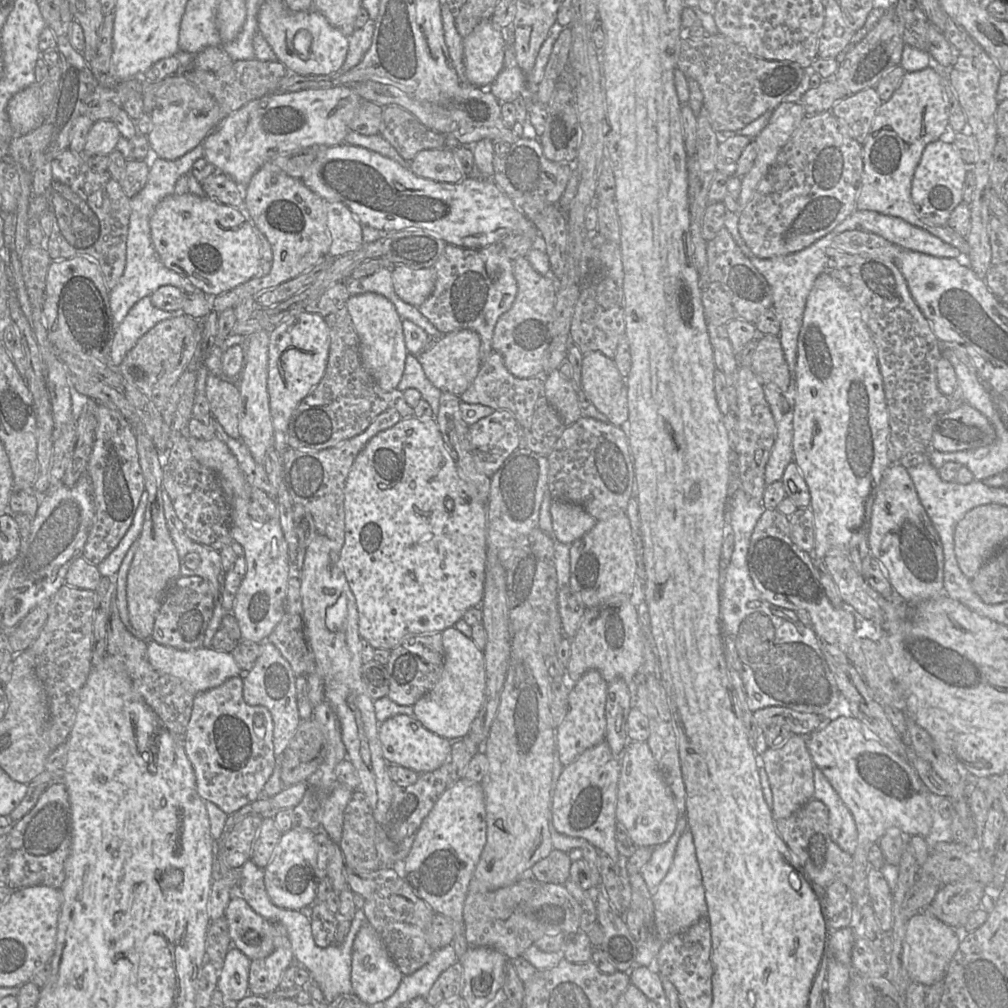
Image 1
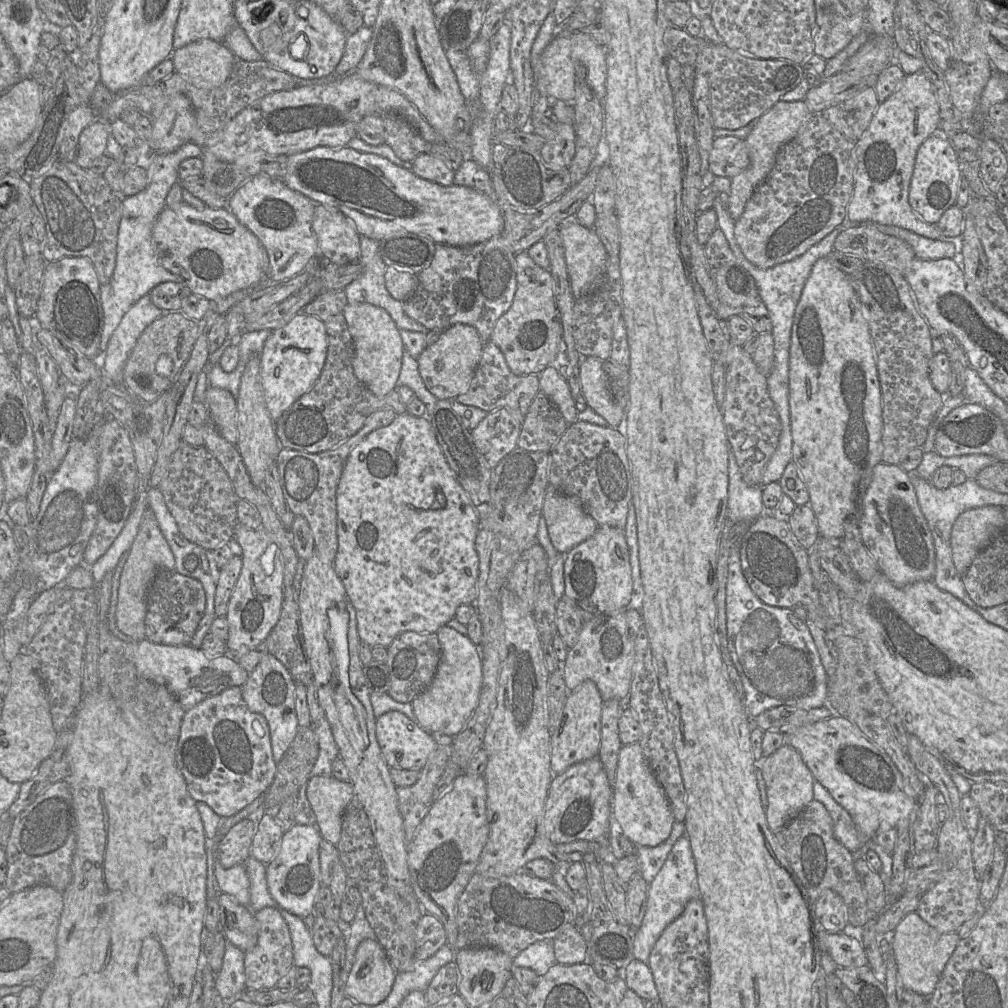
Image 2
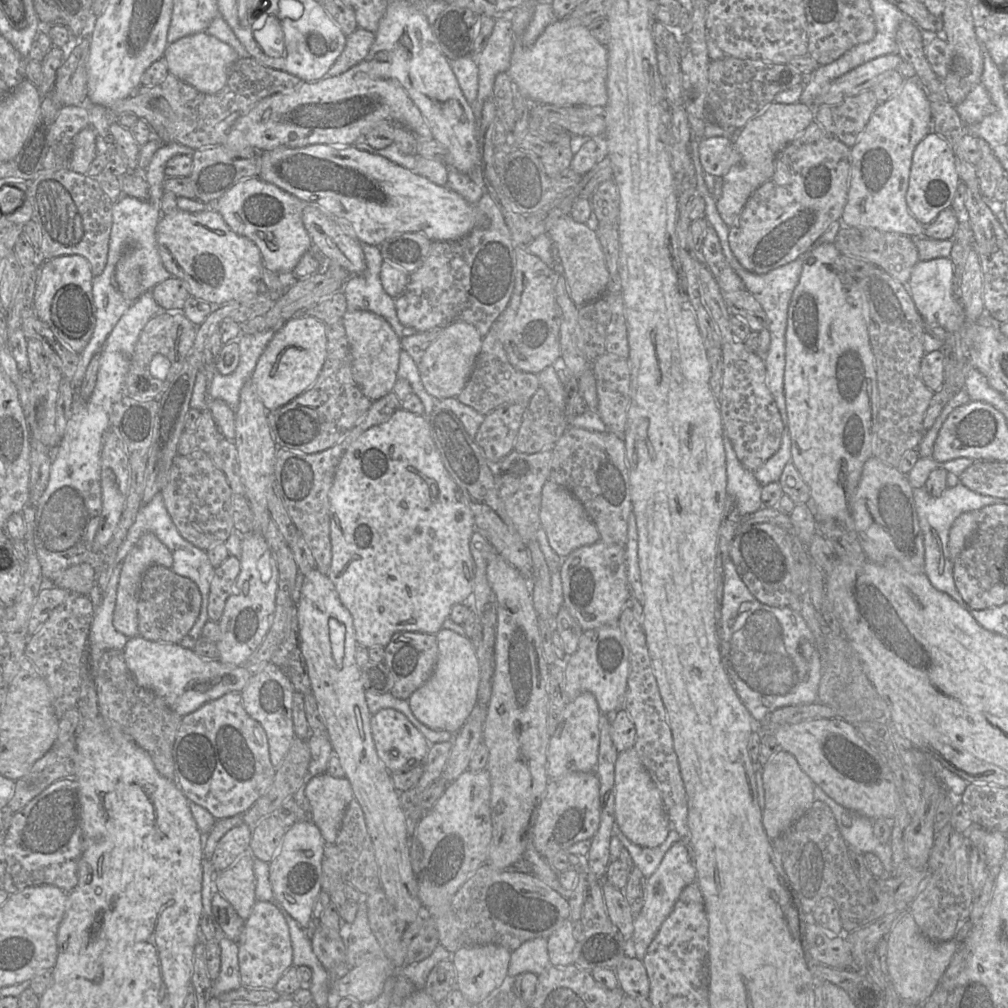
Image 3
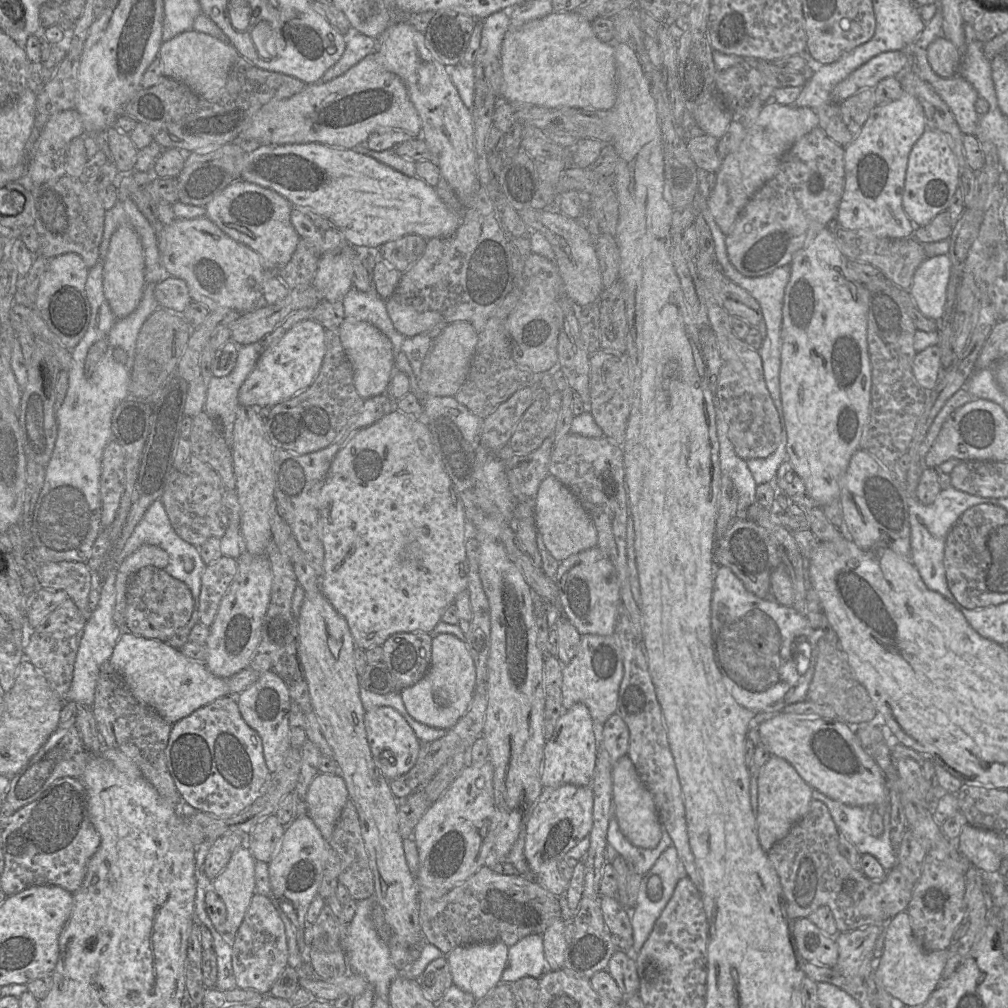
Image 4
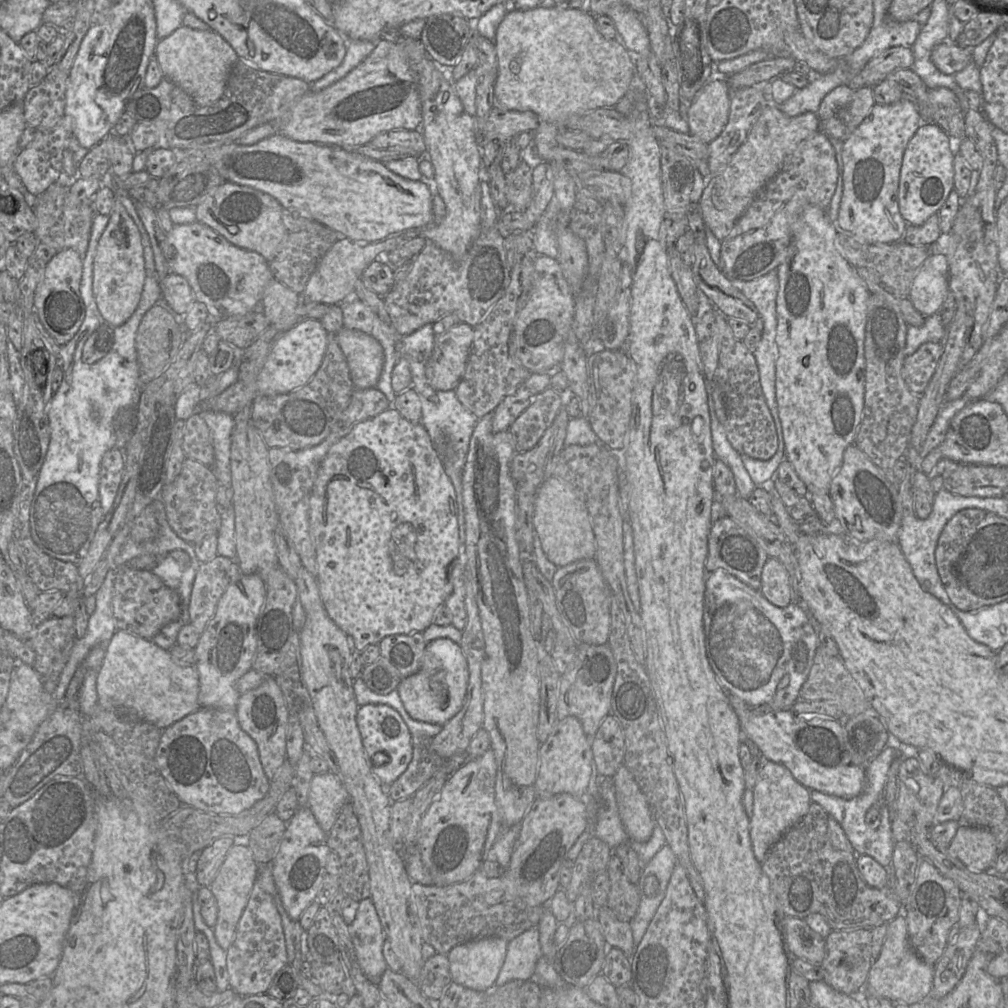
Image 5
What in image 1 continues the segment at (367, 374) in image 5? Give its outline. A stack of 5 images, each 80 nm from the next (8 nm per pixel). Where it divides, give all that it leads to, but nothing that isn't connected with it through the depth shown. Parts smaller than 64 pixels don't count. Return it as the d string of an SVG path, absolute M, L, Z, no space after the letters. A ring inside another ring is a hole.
M367 292L351 296L346 303L359 337L360 358L364 369L384 391L398 389L409 354L403 333L403 319L394 304L381 294Z

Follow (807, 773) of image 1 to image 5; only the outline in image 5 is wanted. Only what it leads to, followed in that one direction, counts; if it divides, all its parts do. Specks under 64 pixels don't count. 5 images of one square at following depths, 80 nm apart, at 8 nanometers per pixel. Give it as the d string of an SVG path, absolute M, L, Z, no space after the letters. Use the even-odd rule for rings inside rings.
M767 760L753 787L753 810L750 817L750 839L755 858L762 864L768 849L776 843L809 810L810 790L799 783L784 765Z

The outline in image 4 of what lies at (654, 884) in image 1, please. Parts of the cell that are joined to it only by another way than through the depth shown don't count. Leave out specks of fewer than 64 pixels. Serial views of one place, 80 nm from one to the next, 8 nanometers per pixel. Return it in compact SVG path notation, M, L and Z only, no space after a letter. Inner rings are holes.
M611 817L606 835L607 843L610 844L628 864L633 864L637 873L644 875L654 865L660 854L670 845L672 839L663 828L661 839L654 848L640 848L633 845L621 832L616 818Z

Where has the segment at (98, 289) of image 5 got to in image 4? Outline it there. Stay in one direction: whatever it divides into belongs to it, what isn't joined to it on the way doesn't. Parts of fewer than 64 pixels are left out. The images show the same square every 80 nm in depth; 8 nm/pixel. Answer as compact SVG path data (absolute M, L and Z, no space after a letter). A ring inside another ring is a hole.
M120 225L111 236L103 265L104 295L117 319L125 318L137 308L145 285L145 259L140 238L130 225Z

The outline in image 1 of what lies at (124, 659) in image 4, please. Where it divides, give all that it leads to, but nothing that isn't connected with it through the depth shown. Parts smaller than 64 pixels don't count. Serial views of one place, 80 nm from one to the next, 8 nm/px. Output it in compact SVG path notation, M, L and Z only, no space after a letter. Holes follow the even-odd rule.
M148 640L147 654L149 662L155 670L180 679L194 694L218 687L229 678L243 674L231 653L216 651L212 648L179 650Z

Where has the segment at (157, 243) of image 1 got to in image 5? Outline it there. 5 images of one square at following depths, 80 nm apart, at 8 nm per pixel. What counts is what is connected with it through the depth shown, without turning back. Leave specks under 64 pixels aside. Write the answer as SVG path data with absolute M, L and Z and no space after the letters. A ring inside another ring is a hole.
M199 221L173 225L165 236L165 259L169 272L188 281L195 301L206 306L210 319L214 321L253 311L273 279L263 256L233 245Z

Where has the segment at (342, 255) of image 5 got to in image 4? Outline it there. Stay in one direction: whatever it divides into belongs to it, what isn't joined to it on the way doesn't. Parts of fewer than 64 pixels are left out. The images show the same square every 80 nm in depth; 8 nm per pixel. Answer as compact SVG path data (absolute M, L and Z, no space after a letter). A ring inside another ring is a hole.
M340 253L323 254L311 284L322 294L324 301L343 301L353 287L353 269L350 261Z

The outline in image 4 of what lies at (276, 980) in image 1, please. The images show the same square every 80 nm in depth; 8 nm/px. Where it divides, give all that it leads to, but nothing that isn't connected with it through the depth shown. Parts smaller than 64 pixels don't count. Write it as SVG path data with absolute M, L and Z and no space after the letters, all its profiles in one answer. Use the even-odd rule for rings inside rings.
M255 893L232 941L232 968L236 987L267 995L280 973L288 966L284 923L270 898Z

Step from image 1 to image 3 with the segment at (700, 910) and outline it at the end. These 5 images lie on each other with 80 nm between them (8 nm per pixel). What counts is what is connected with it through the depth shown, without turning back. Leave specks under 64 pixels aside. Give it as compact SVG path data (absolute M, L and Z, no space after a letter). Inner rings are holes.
M679 840L669 848L654 874L646 881L643 907L633 919L632 942L635 958L642 961L661 925L673 911L681 892L694 882L696 882L696 868L691 858L691 849L686 841Z

